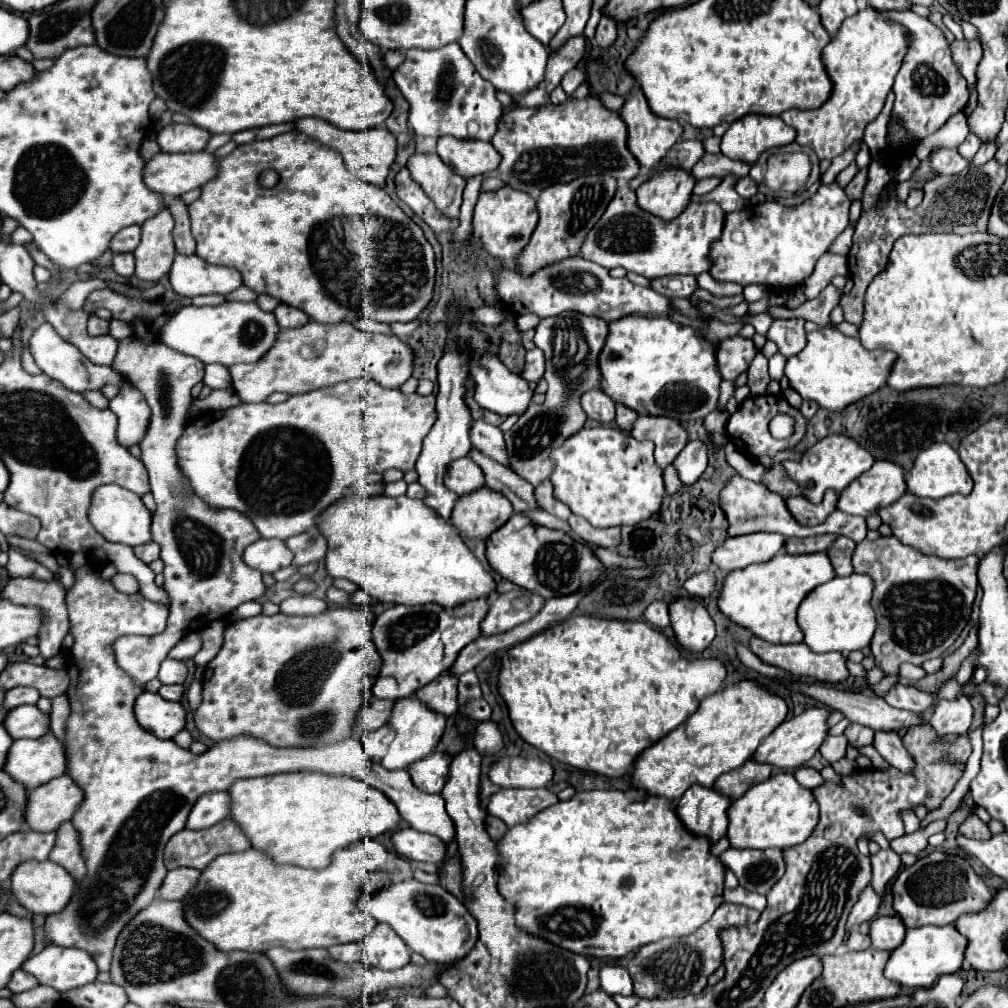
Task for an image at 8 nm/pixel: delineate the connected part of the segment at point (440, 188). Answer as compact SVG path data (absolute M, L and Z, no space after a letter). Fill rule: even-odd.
M413 153L407 161L407 169L421 189L437 203L443 215L459 215L465 179L457 173L451 173L437 153Z

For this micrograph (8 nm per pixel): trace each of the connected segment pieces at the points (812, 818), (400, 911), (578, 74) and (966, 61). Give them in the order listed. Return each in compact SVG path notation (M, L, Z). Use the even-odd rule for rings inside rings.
M779 771L767 781L753 785L743 797L729 807L727 837L735 849L787 849L803 843L819 821L819 803L813 791L803 787L791 771Z
M417 879L387 885L379 893L369 893L361 899L361 907L373 915L379 923L387 923L411 951L423 955L427 961L437 965L451 965L475 947L479 939L479 929L475 917L467 911L463 901L453 897L441 885L425 885Z
M571 69L569 73L563 75L563 81L561 81L561 87L565 89L567 95L573 95L573 91L585 81L585 75L581 69Z
M953 41L951 53L953 53L953 61L959 67L961 75L967 79L969 85L975 85L977 65L983 57L983 49L981 49L979 41Z

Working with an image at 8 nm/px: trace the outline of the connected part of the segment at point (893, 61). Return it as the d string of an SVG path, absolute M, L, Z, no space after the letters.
M871 5L859 9L855 17L847 17L823 49L823 65L833 81L829 101L815 111L791 109L781 113L781 119L797 131L795 141L811 147L819 159L839 157L855 141L863 143L863 129L881 113L909 45L911 33Z

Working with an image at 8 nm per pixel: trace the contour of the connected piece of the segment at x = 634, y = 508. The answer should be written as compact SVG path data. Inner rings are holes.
M587 427L571 435L555 453L555 471L551 481L555 485L555 497L571 507L575 515L585 517L593 527L615 527L615 525L635 525L655 515L661 509L665 497L663 469L655 465L651 441L635 441L629 433L611 427Z

